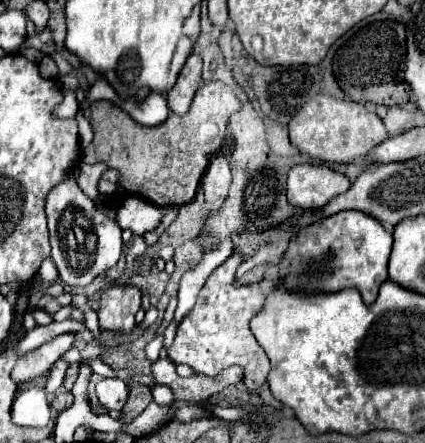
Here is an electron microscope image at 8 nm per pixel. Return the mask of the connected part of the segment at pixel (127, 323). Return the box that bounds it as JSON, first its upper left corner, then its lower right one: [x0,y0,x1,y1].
[99,285,141,333]

